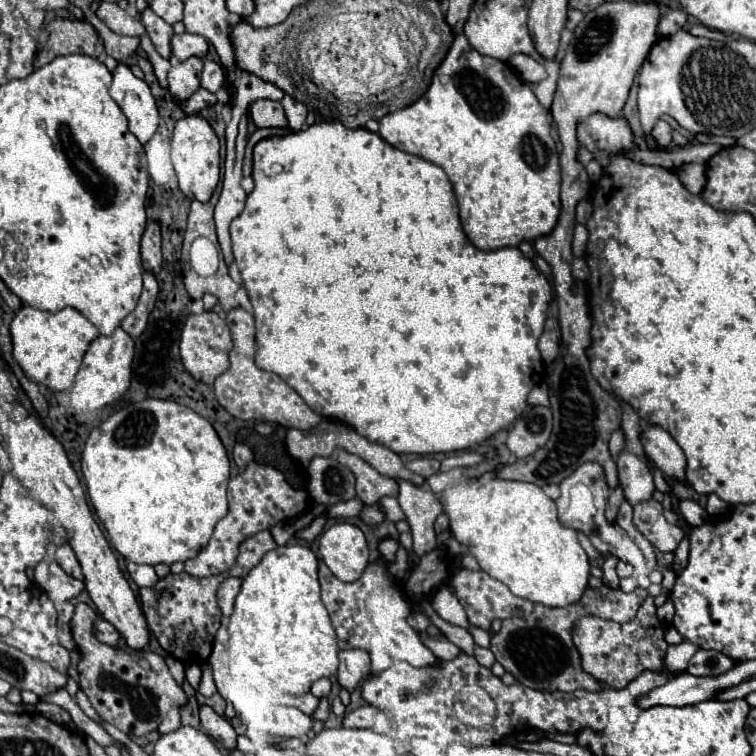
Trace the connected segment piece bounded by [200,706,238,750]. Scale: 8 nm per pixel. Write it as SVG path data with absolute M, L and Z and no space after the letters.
M202 706L200 708L200 722L202 722L202 728L206 730L206 734L212 736L218 744L222 744L228 750L236 748L238 734L234 732L234 728L230 726L230 722L226 718L216 714L212 708Z

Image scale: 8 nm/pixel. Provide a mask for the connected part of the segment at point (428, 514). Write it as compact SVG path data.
M398 480L400 484L400 508L406 514L406 520L414 538L414 552L418 556L436 548L436 532L434 522L438 514L442 514L442 504L434 496L430 488L414 486L412 482Z

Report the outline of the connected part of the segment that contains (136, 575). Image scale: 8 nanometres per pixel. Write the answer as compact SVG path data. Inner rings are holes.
M128 562L126 566L128 566L130 578L140 588L142 586L154 586L158 582L158 576L156 576L156 572L154 572L154 568L150 564L134 564L134 562Z

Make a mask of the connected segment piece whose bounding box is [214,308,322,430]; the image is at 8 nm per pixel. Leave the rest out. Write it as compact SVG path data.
M234 308L228 312L226 322L232 332L234 348L230 352L230 368L222 376L218 376L214 382L214 392L216 392L216 400L220 402L220 406L240 420L274 422L286 428L300 428L300 430L314 428L310 424L318 424L322 418L310 412L310 408L300 398L300 394L274 372L260 370L254 364L254 318L252 314L248 314L242 308Z

